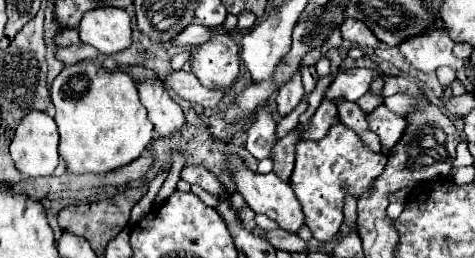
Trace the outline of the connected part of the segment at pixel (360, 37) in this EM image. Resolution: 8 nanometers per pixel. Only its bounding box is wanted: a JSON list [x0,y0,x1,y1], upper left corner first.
[342,18,380,48]

